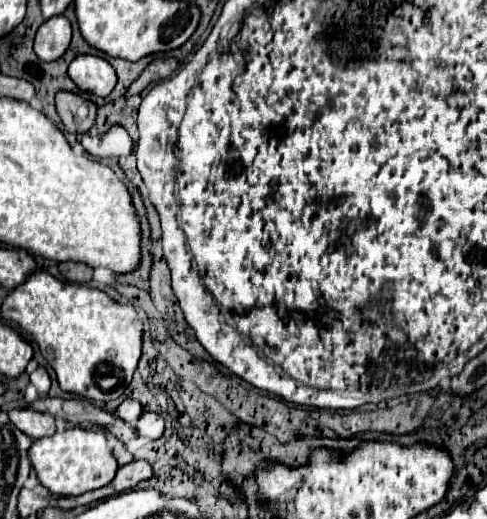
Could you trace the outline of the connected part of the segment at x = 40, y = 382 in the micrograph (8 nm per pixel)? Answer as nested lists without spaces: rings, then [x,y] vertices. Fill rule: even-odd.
[[[36,368],[32,374],[30,374],[30,382],[36,386],[40,398],[46,398],[48,396],[48,390],[50,390],[50,376],[44,368]]]

